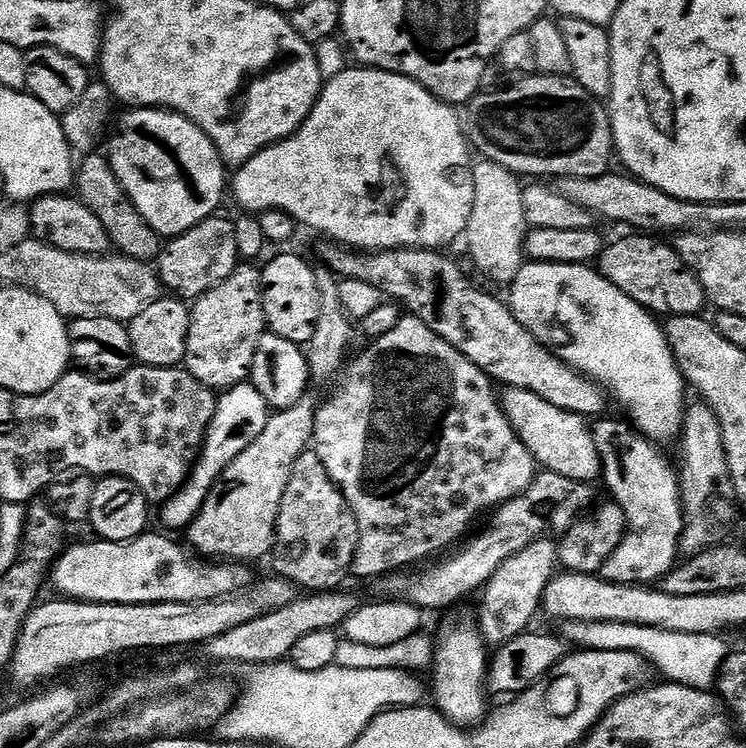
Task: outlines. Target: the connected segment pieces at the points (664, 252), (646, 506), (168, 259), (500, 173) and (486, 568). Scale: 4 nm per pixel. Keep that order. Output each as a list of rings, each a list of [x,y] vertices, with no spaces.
[[[652,234],[624,235],[628,236],[613,244],[611,241],[601,252],[598,261],[600,275],[657,317],[694,316],[705,311],[706,297],[702,286],[671,243],[663,244],[660,241],[663,239]]]
[[[600,418],[591,425],[594,446],[598,446],[598,458],[602,481],[608,487],[611,499],[626,514],[626,526],[622,542],[610,558],[600,567],[601,580],[608,584],[639,584],[652,586],[661,580],[666,573],[675,568],[680,552],[680,535],[684,532],[684,505],[680,503],[680,478],[678,468],[659,452],[657,445],[648,437],[637,432],[631,423],[619,424],[616,420]]]
[[[223,214],[208,216],[198,226],[186,230],[181,236],[173,236],[161,247],[160,256],[154,267],[160,277],[160,283],[168,288],[173,297],[185,302],[195,302],[199,296],[222,286],[230,274],[241,264],[235,226],[231,219]]]
[[[481,159],[473,165],[474,209],[464,235],[475,266],[494,282],[511,285],[526,260],[524,238],[528,233],[525,210],[522,208],[523,185],[515,173],[510,173],[492,160]]]
[[[547,470],[537,471],[536,476],[530,482],[530,486],[526,486],[526,490],[522,494],[518,494],[514,499],[506,501],[495,509],[490,516],[492,521],[461,552],[453,551],[451,553],[453,556],[449,560],[444,560],[441,564],[426,569],[418,576],[404,576],[408,574],[383,576],[375,581],[377,592],[375,595],[389,600],[404,600],[408,604],[413,604],[415,608],[427,610],[431,613],[430,611],[440,612],[443,608],[450,607],[451,604],[456,603],[459,599],[464,599],[471,592],[479,593],[494,574],[494,570],[498,570],[498,566],[502,566],[502,562],[506,558],[510,558],[518,550],[524,550],[535,540],[559,538],[568,532],[570,526],[576,524],[576,521],[597,503],[598,497],[596,497],[596,492],[592,487],[591,483],[583,484],[574,478],[566,478],[563,474],[554,474]]]

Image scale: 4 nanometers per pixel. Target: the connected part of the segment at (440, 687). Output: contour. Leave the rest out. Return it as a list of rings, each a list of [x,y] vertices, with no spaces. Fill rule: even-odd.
[[[448,624],[434,644],[434,671],[431,673],[430,692],[436,695],[434,707],[453,724],[468,730],[483,721],[490,703],[484,697],[490,663],[490,648],[484,643],[480,629],[472,624]]]

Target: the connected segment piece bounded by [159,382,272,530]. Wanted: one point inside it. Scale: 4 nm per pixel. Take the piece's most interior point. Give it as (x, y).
(240, 416)

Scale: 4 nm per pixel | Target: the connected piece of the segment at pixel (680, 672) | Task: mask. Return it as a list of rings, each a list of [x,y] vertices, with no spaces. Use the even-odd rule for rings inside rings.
[[[574,620],[563,625],[562,636],[569,645],[587,650],[626,650],[643,656],[665,681],[707,692],[717,687],[720,667],[729,654],[730,645],[720,634],[678,634],[674,630],[658,630],[654,626],[638,626],[626,622],[586,622]]]

